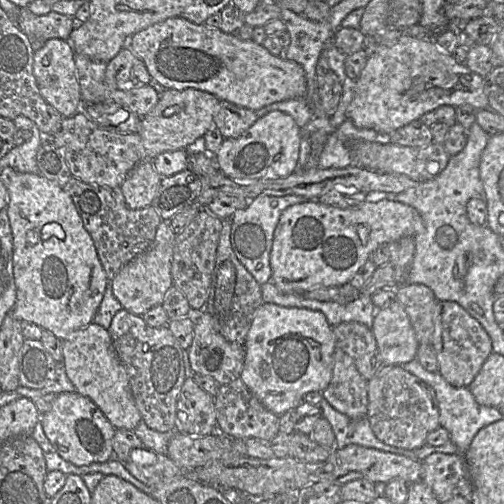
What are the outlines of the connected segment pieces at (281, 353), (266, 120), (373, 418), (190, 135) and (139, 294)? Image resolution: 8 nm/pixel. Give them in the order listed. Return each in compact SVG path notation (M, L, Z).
M263 302L254 314L244 348L240 379L277 416L295 410L307 393L323 392L331 381L336 342L320 311Z
M275 110L258 118L234 139L224 139L215 160L223 174L232 179L282 178L297 171L302 129L293 117Z
M384 365L368 381L367 416L378 440L406 450L424 446L427 435L440 427L435 390L399 365Z
M166 89L156 106L141 118L138 134L146 151L146 159L153 160L166 151L195 149L213 125L221 101L214 95L196 89Z
M162 220L150 247L127 263L111 281L112 291L123 309L142 316L152 307L162 304L172 286L171 266L175 237L170 222Z

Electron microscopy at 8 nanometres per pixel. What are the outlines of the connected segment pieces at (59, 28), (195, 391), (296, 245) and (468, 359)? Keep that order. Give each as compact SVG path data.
M27 8L21 9L15 24L30 41L40 42L46 42L53 38L68 41L76 26L74 17L62 15L52 10L48 14L39 16Z
M187 378L176 404L175 432L189 436L208 436L216 432L215 399L193 378Z
M308 199L286 208L274 231L270 253L272 282L286 294L303 295L316 288L338 287L349 283L355 273L381 245L388 245L403 237L414 237L425 230L425 224L416 209L393 199L365 201L357 208L338 207Z
M440 301L438 316L434 322L432 347L437 356L438 372L454 387L469 387L493 351L487 331L454 301Z

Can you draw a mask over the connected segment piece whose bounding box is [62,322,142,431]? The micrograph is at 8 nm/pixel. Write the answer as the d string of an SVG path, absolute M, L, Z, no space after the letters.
M92 322L62 340L63 364L78 394L89 398L116 429L134 430L142 421L134 401L128 374L120 362L108 329Z

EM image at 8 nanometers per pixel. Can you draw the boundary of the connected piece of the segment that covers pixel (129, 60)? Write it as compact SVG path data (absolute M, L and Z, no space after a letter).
M125 47L107 63L105 81L112 88L130 90L151 84L152 77L143 61Z

